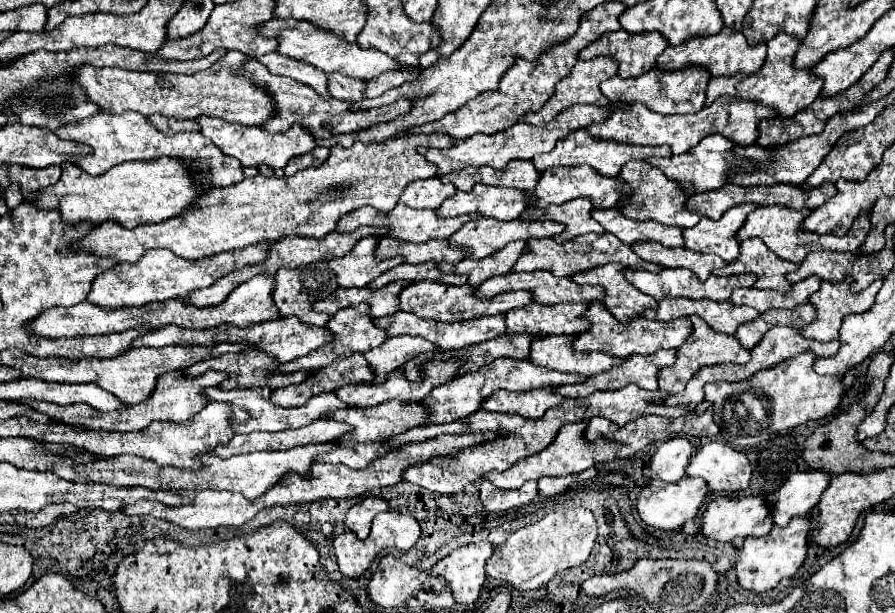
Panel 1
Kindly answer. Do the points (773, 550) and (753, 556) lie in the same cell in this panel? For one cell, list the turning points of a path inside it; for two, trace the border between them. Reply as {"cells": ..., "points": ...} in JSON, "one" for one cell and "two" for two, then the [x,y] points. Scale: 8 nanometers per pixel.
{"cells":"one","points":[[763,551]]}

